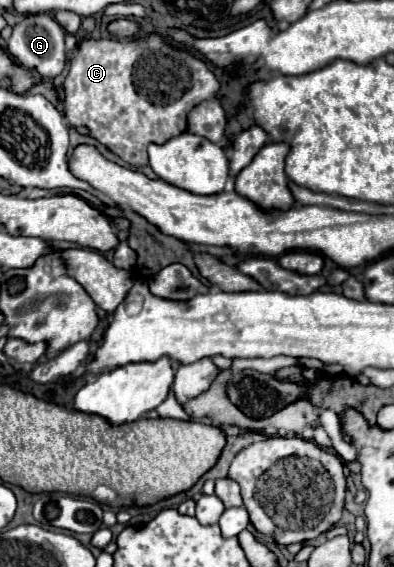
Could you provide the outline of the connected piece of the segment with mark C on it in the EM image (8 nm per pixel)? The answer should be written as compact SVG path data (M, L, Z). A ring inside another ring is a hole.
M151 32L149 36L145 38L137 38L137 40L113 40L113 38L99 38L99 40L93 40L93 38L85 38L79 42L71 62L69 62L69 72L67 72L67 78L65 78L65 118L71 126L85 126L89 130L89 136L95 138L97 142L101 142L103 146L107 146L113 154L117 154L121 160L129 162L131 166L147 166L147 146L151 142L155 144L163 144L163 142L169 142L171 138L187 132L187 114L201 102L205 100L213 100L219 92L219 82L217 78L213 76L213 72L205 66L203 60L195 58L193 54L185 52L185 50L179 50L175 46L171 46L169 42L165 42L163 36L159 36L157 32Z

